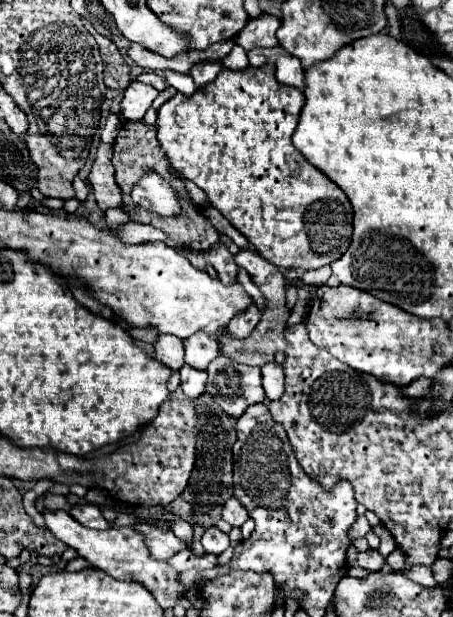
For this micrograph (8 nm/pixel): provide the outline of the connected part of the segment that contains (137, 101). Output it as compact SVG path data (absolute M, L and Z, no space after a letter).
M134 80L126 92L124 92L124 100L122 100L122 114L128 120L142 120L146 110L152 106L154 98L158 96L158 90L152 86L146 86L138 80Z

